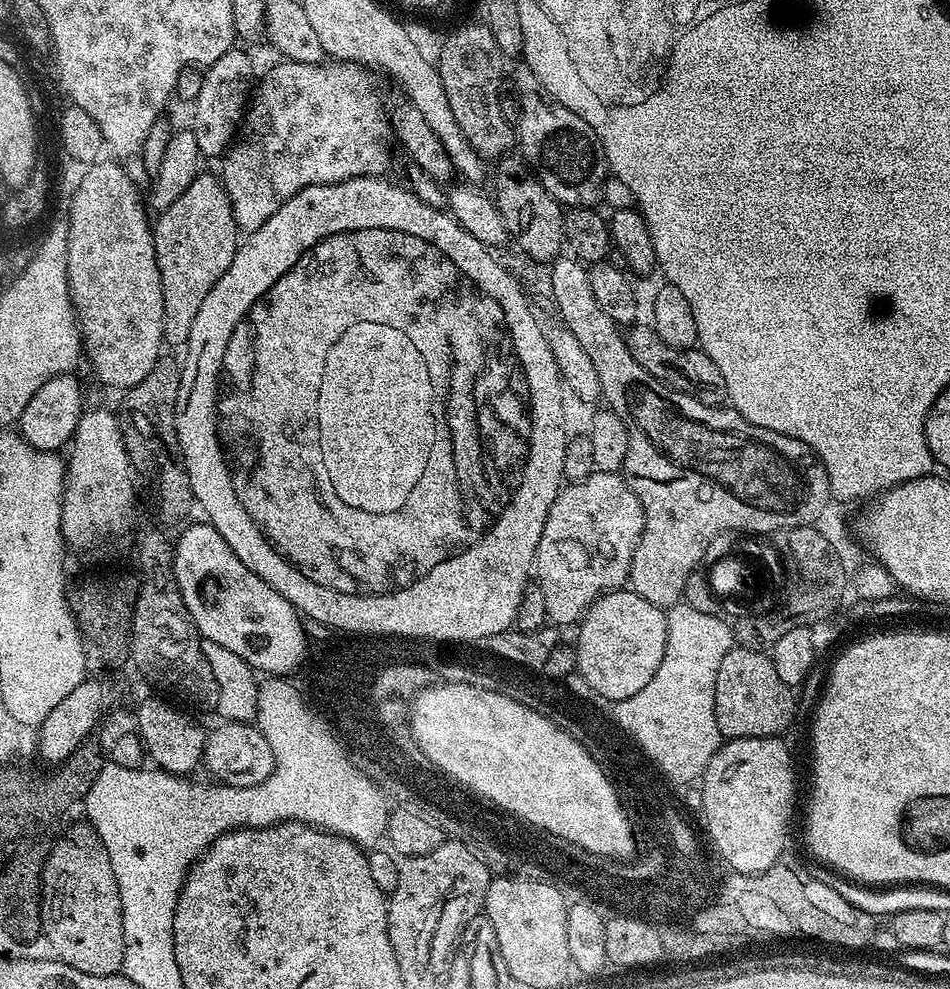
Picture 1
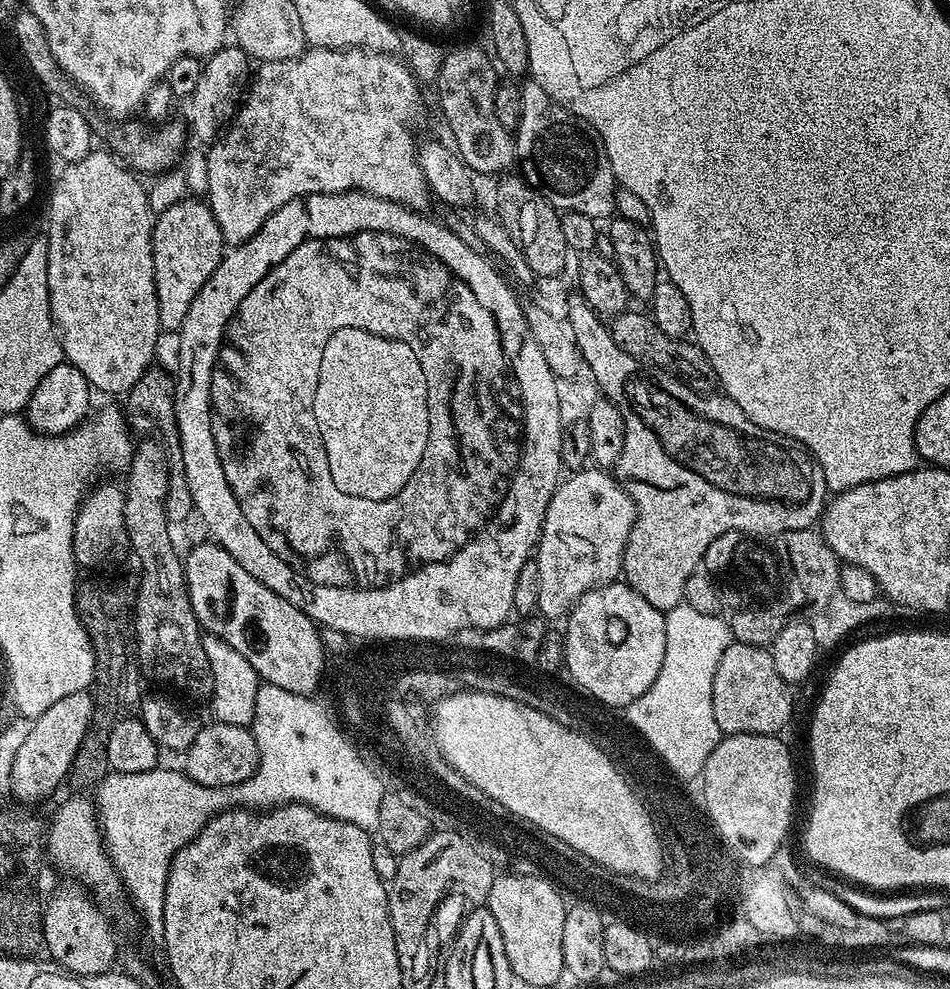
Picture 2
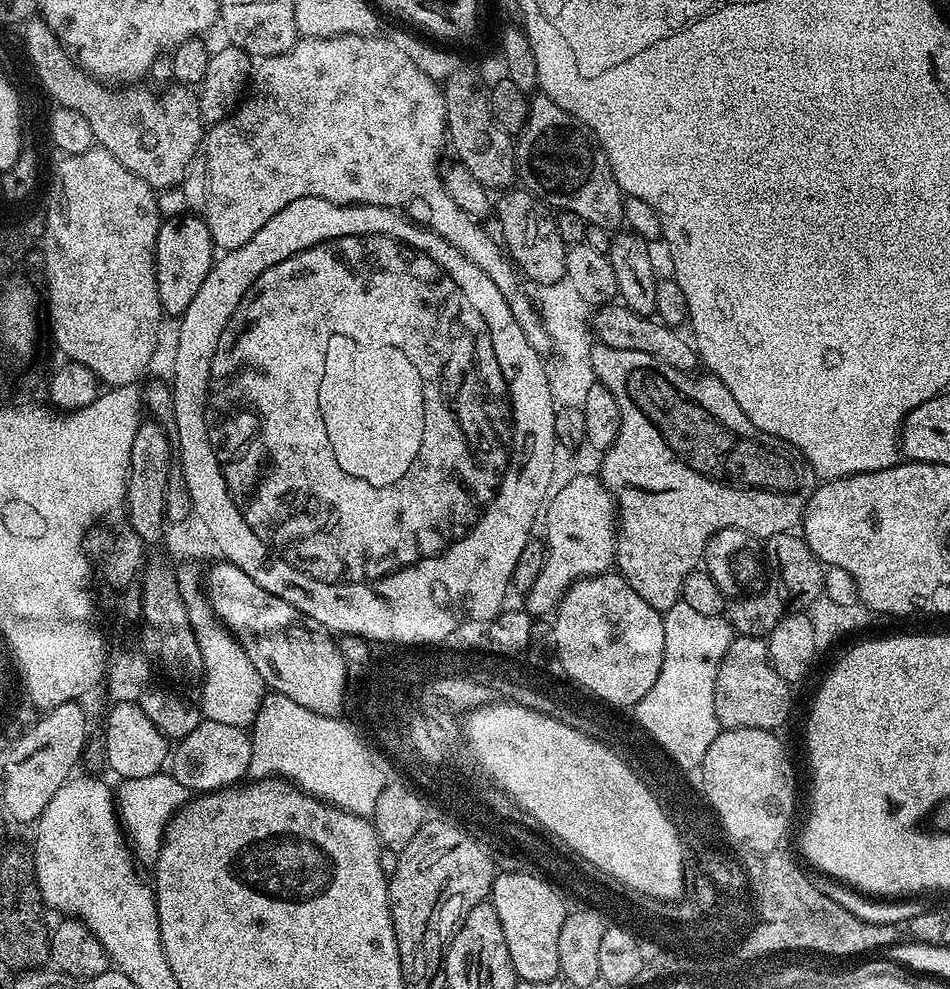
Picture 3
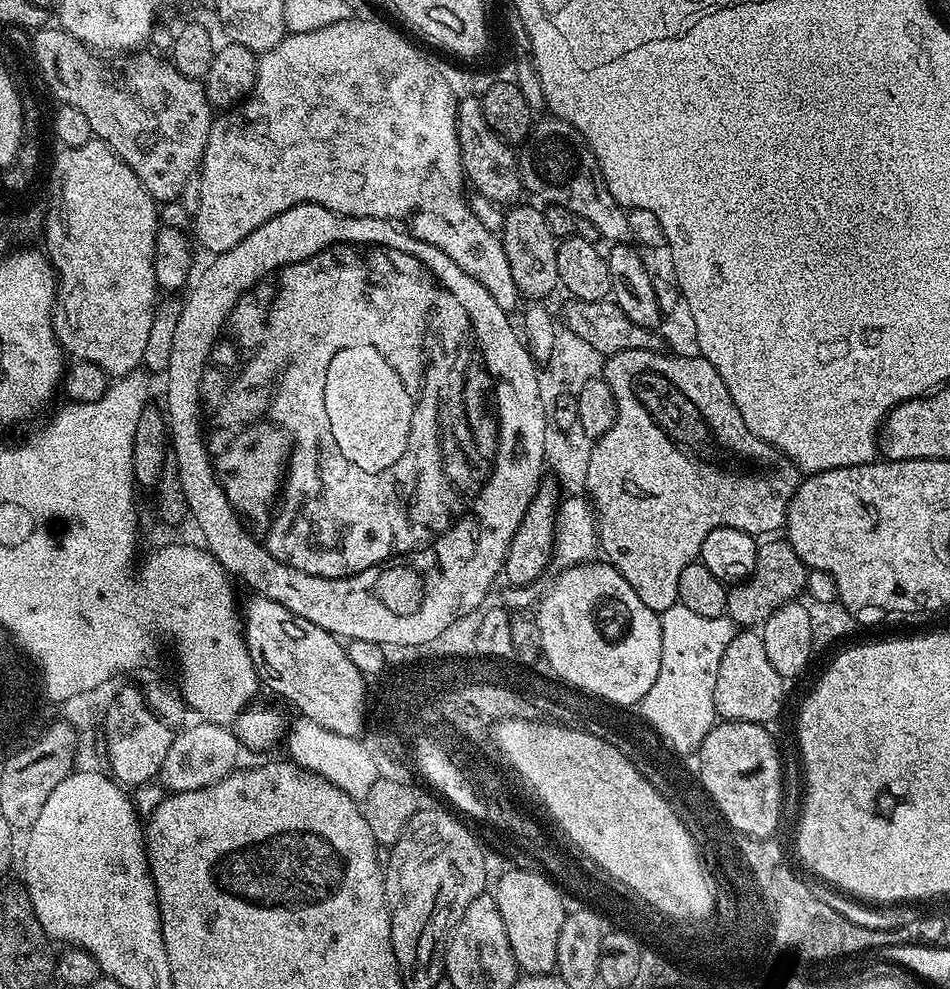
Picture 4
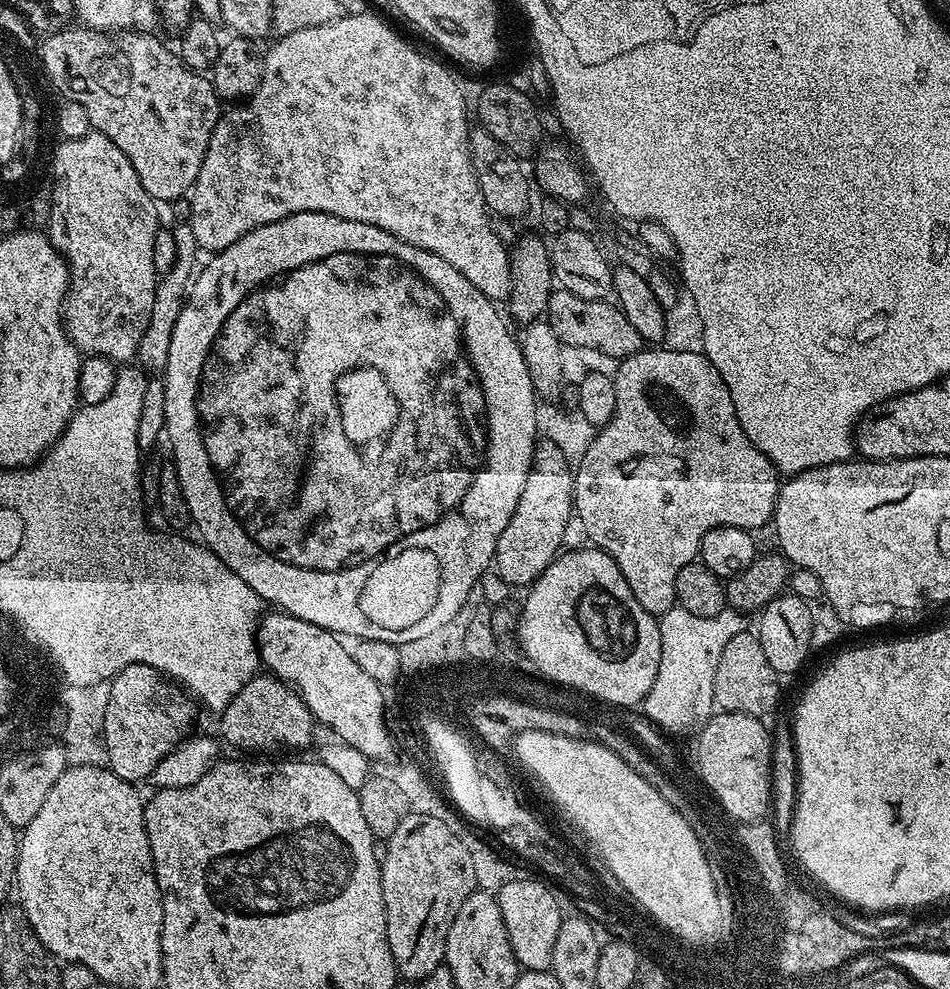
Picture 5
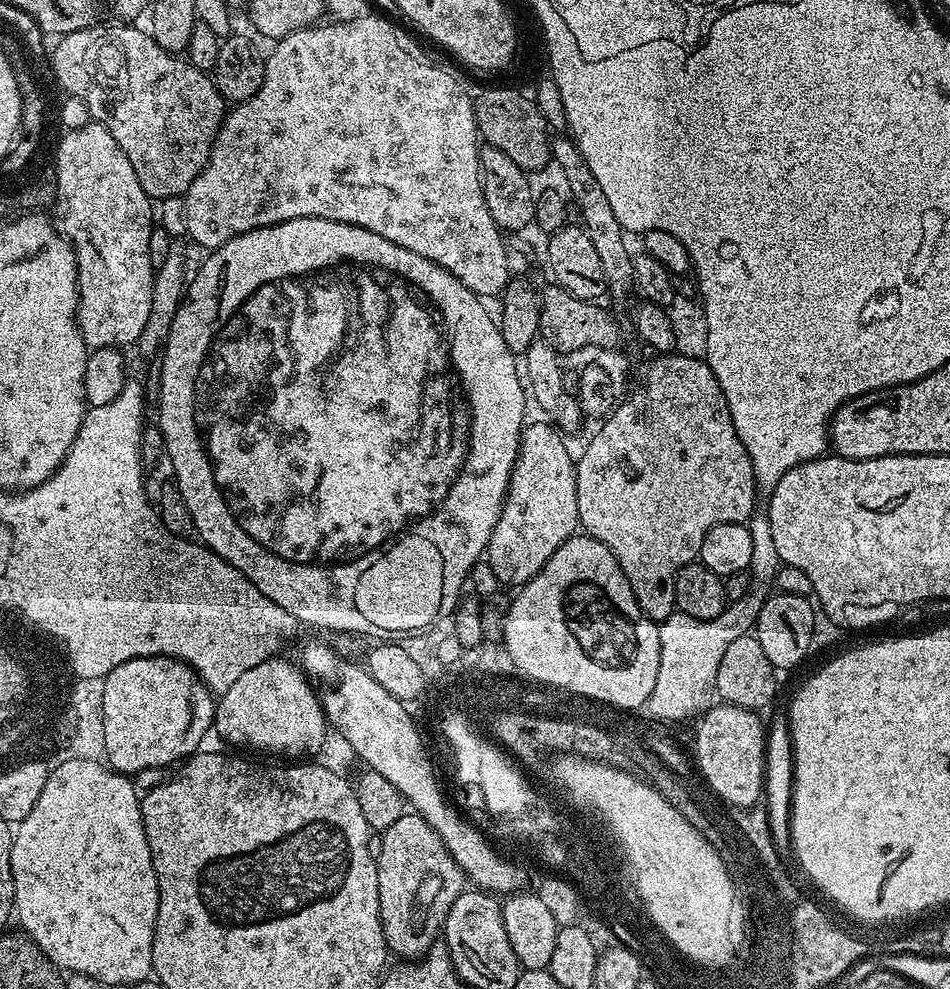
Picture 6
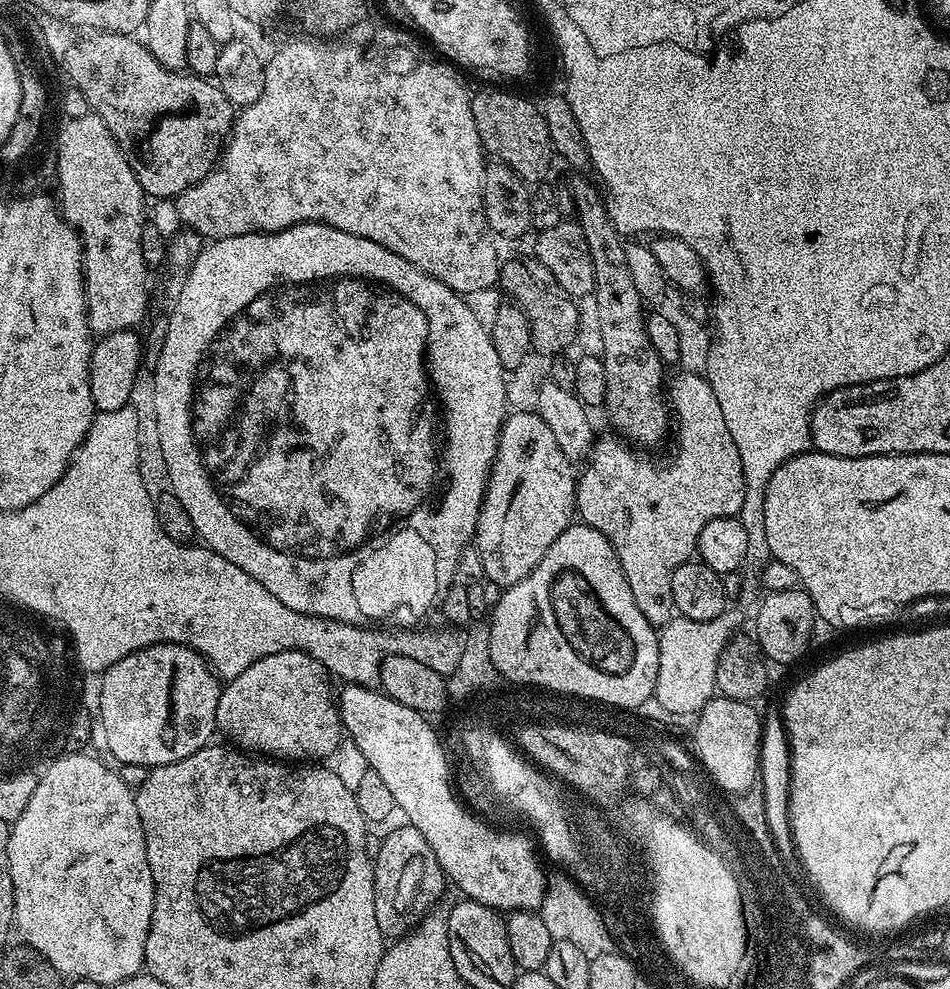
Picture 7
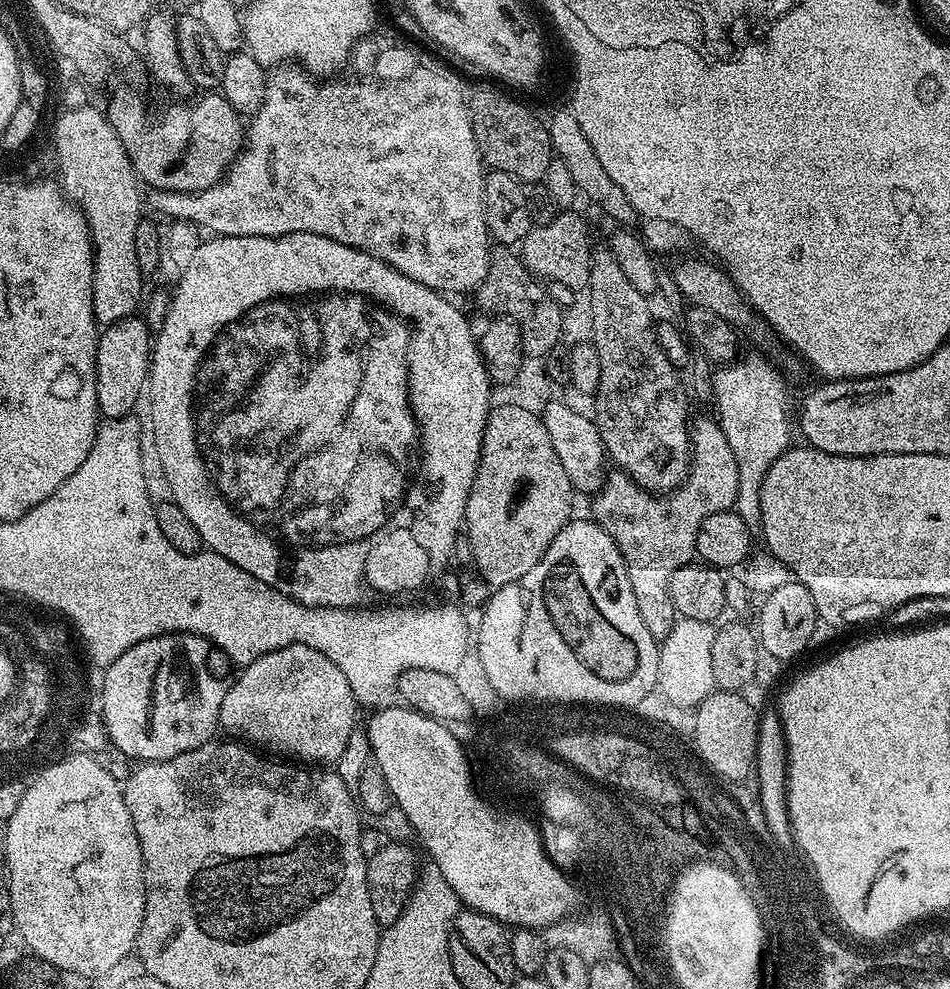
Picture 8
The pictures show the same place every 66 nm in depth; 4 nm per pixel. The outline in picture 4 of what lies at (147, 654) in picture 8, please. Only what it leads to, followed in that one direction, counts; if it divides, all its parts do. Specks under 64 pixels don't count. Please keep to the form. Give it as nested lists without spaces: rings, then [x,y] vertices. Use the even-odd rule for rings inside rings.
[[[138,690],[121,691],[118,706],[112,708],[111,717],[102,722],[102,733],[106,750],[108,746],[111,775],[124,786],[147,785],[159,777],[174,735],[173,729],[150,711],[142,692]]]

